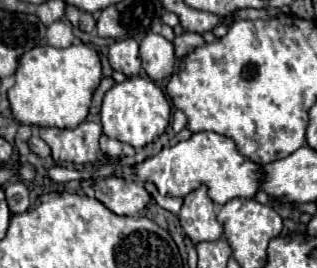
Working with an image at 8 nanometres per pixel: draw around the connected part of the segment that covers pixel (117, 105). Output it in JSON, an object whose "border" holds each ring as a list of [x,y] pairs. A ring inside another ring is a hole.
{"border":[[[131,76],[121,84],[115,84],[111,90],[105,92],[103,96],[103,106],[101,106],[101,126],[103,134],[127,142],[133,148],[147,146],[155,142],[167,128],[171,120],[171,106],[159,86],[155,86],[153,80],[141,78],[141,76]]]}

